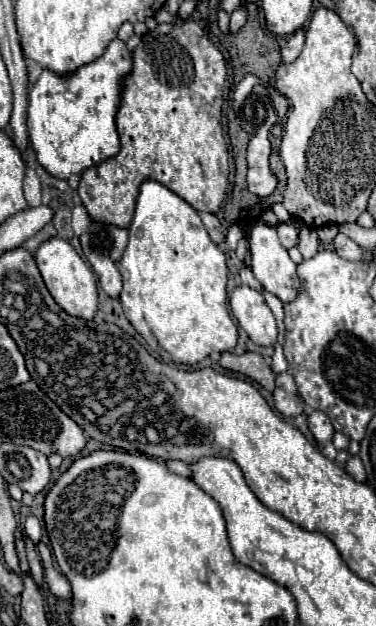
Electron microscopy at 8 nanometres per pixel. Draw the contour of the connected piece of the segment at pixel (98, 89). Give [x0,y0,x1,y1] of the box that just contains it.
[28,39,132,179]

